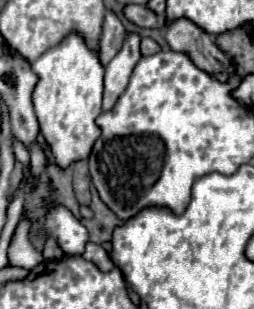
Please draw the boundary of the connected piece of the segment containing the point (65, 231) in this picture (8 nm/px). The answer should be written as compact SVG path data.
M54 207L48 213L46 233L58 239L66 255L82 255L88 243L86 227L66 207Z

